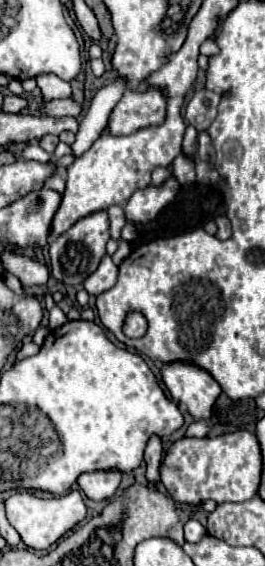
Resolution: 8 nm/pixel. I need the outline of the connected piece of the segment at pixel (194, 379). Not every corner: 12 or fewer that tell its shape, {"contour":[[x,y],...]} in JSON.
{"contour":[[179,359],[161,365],[171,397],[209,419],[221,387],[205,369]]}

